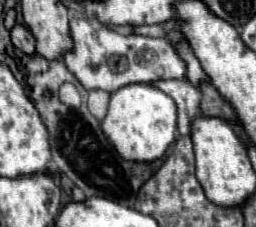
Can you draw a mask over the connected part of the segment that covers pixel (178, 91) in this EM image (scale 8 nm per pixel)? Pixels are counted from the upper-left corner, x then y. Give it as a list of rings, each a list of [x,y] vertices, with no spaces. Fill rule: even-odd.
[[[159,79],[159,81],[153,81],[151,85],[163,93],[167,93],[177,103],[179,133],[187,135],[191,121],[199,115],[201,91],[197,87],[193,87],[189,79]]]

